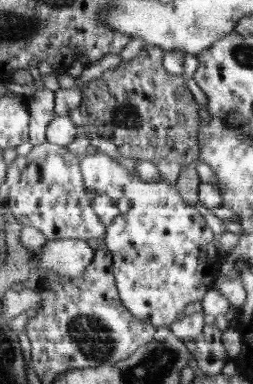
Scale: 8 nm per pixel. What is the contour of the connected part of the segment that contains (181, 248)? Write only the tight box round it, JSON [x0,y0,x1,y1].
[81,154,223,328]

